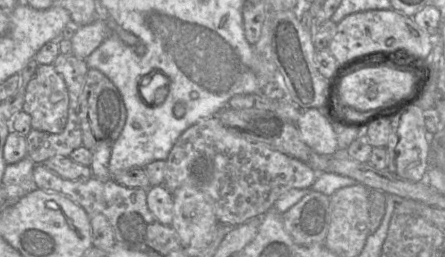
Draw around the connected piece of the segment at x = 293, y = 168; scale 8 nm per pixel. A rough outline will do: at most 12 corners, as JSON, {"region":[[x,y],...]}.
{"region":[[217,116],[187,128],[165,188],[196,189],[218,224],[263,215],[317,172]]}

